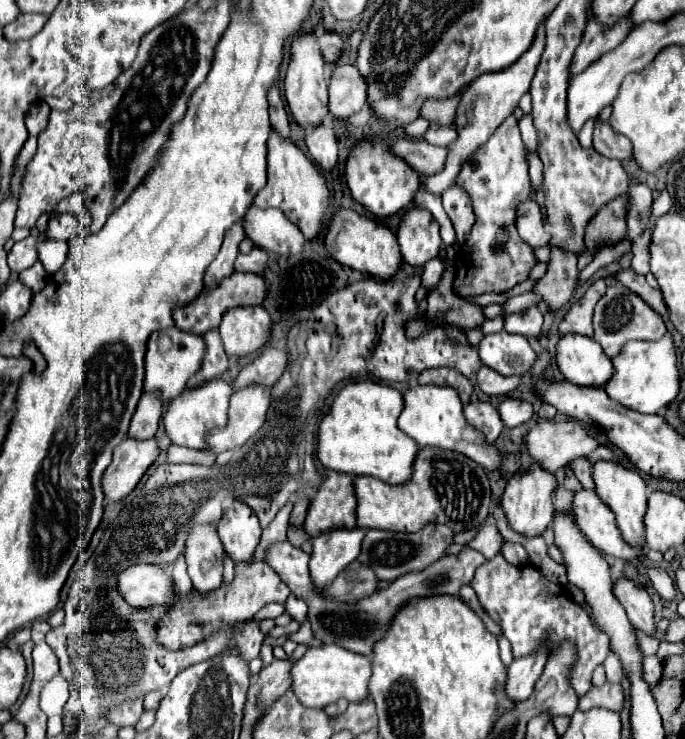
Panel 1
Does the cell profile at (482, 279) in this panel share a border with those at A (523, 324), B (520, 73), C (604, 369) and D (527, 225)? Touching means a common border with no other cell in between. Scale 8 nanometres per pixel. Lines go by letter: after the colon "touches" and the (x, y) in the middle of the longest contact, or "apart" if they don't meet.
A: apart
B: touches (479, 147)
C: apart
D: touches (516, 228)

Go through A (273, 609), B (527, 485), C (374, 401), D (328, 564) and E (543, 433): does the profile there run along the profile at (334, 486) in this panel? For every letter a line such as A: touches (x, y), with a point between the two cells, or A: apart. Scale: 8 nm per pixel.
A: apart
B: apart
C: touches (341, 472)
D: touches (333, 529)
E: apart

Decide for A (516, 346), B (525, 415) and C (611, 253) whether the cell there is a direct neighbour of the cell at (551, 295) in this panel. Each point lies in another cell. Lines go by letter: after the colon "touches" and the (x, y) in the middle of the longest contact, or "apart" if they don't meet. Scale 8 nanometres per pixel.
A: apart
B: apart
C: touches (577, 278)

